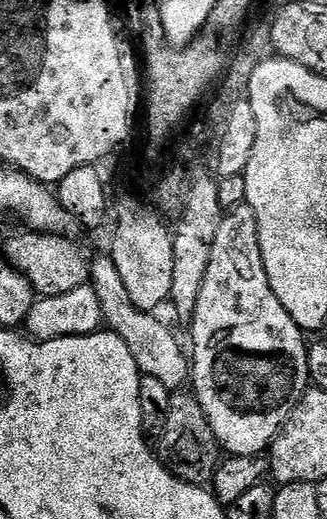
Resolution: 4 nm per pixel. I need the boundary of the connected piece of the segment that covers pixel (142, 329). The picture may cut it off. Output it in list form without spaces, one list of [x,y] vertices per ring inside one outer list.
[[[108,256],[95,257],[90,263],[90,282],[94,291],[98,293],[105,325],[113,333],[118,334],[120,340],[124,340],[124,344],[128,344],[132,360],[136,360],[139,371],[148,376],[156,376],[156,380],[161,380],[171,392],[185,387],[182,385],[185,382],[187,385],[192,378],[192,362],[187,351],[186,354],[182,351],[177,336],[157,318],[157,313],[141,310],[136,308],[136,304],[132,304],[132,296],[128,296],[126,279],[120,276],[113,260]]]

